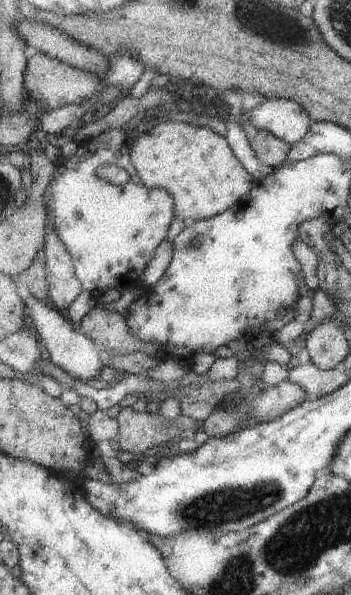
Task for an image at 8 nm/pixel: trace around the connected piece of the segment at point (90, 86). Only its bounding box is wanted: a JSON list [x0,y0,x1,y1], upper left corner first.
[25,52,102,112]

